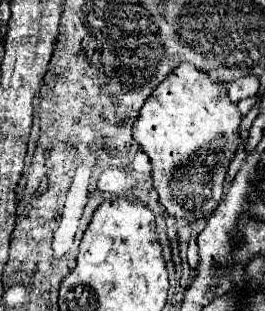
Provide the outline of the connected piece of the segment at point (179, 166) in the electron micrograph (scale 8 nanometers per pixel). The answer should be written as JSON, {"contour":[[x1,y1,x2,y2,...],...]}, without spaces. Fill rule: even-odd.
{"contour":[[179,64,147,98,143,104,137,122,133,124,133,138,141,144,143,152,151,158,151,176,153,188,159,194,161,204,173,218,185,218,195,222,199,218,211,216,223,198,225,176,235,152,239,148,239,124,241,112,235,102,227,96,227,86,223,82,213,80,207,72,197,70,193,64]]}

